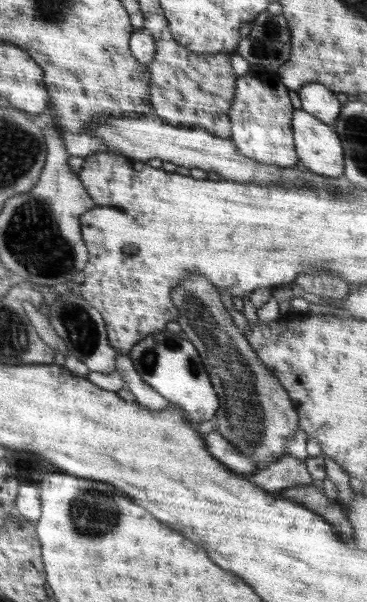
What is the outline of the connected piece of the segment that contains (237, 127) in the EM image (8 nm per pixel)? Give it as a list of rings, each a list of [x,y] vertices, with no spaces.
[[[261,73],[237,76],[236,96],[228,115],[231,121],[231,140],[236,149],[247,158],[276,164],[280,167],[299,165],[291,128],[295,108],[290,103],[289,90],[277,74]]]

